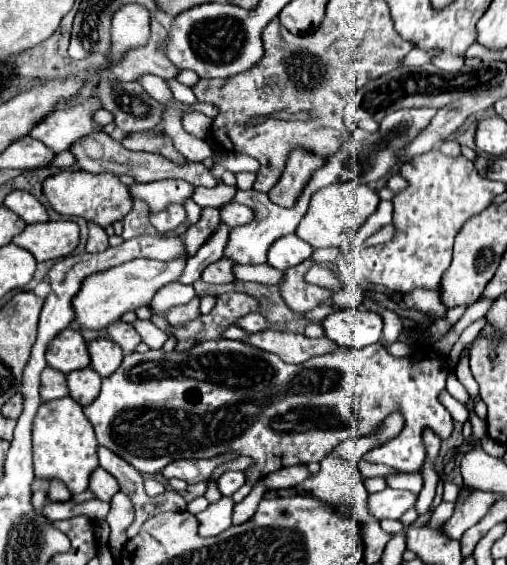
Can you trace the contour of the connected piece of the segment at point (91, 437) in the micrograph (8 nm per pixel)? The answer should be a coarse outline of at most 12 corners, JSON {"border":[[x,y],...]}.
{"border":[[71,397],[41,403],[35,477],[87,491],[97,439]]}

